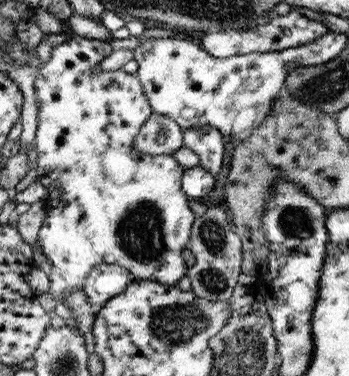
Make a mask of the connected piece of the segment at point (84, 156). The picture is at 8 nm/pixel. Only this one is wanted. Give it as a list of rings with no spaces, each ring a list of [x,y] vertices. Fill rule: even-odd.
[[[73,35],[64,43],[53,47],[49,63],[45,63],[39,69],[39,75],[34,81],[36,105],[38,106],[38,126],[34,140],[35,149],[37,150],[38,182],[49,191],[49,198],[45,201],[47,217],[41,226],[41,230],[39,230],[38,244],[40,244],[42,252],[52,261],[52,269],[49,270],[51,282],[49,294],[56,301],[56,307],[52,314],[65,318],[65,324],[71,330],[78,330],[79,328],[77,328],[76,320],[74,319],[74,310],[68,304],[61,302],[61,293],[65,293],[65,291],[84,291],[84,287],[86,286],[85,281],[90,274],[90,270],[99,263],[122,266],[131,271],[131,274],[136,276],[136,280],[159,282],[163,286],[169,287],[177,286],[179,280],[185,274],[185,268],[187,268],[187,264],[183,260],[183,250],[188,248],[187,242],[190,242],[190,237],[193,233],[193,220],[195,220],[193,208],[189,208],[189,196],[182,187],[182,177],[185,170],[178,160],[173,155],[149,155],[134,147],[135,137],[138,136],[142,127],[153,113],[153,107],[150,105],[149,97],[142,87],[141,79],[137,74],[127,73],[123,69],[93,73],[93,68],[106,56],[109,56],[112,51],[113,47],[107,41]]]

